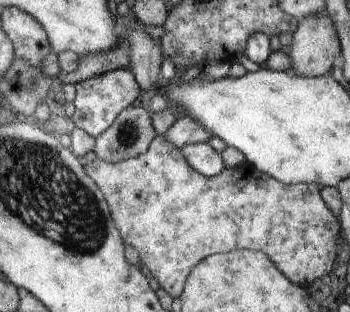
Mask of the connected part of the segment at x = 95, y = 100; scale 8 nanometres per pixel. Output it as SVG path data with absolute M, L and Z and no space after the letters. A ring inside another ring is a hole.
M116 69L93 76L75 86L75 114L71 116L71 121L77 129L87 132L94 139L103 134L123 110L132 107L133 101L140 95L141 90L129 69Z

